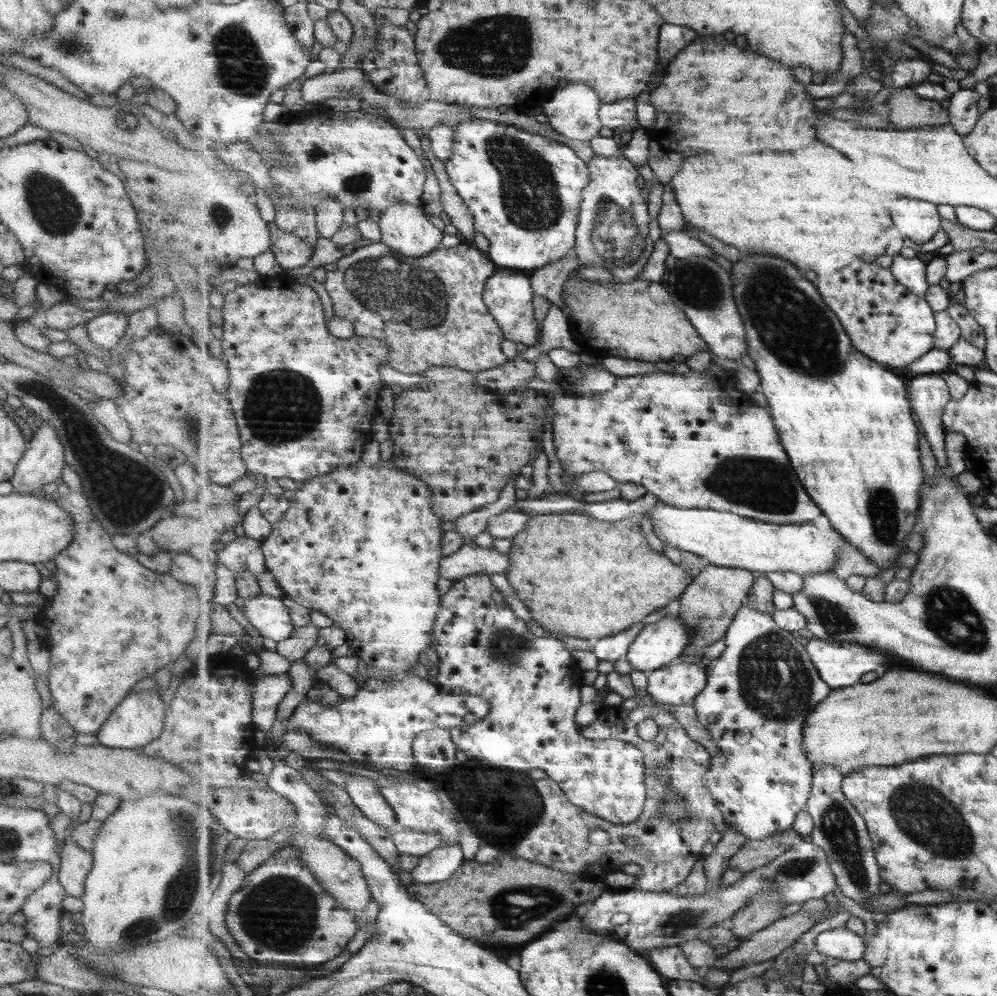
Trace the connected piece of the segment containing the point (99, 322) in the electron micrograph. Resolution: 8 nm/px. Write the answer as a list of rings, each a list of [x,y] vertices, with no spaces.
[[[97,314],[86,324],[86,334],[97,348],[109,351],[128,332],[129,318],[122,314]]]

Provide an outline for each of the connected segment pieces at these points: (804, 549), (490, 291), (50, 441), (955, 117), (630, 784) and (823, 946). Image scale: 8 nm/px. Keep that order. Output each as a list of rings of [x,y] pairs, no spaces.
[[[660,501],[649,511],[654,533],[669,546],[707,558],[710,565],[744,568],[750,572],[791,571],[805,573],[831,571],[837,562],[837,550],[848,542],[821,514],[805,524],[769,524],[737,513],[715,509],[679,508]]]
[[[515,270],[514,273],[509,274],[509,272],[502,271],[495,273],[487,280],[483,298],[490,308],[491,315],[499,322],[499,327],[507,340],[511,340],[514,343],[522,342],[527,346],[533,346],[537,342],[539,324],[534,318],[533,296],[530,273]]]
[[[43,421],[40,427],[34,430],[31,439],[27,442],[27,449],[21,455],[13,476],[8,480],[15,494],[33,494],[35,490],[42,488],[44,484],[49,484],[60,479],[61,469],[64,462],[63,445],[59,442],[54,428]]]
[[[959,88],[952,95],[948,106],[950,123],[963,138],[975,128],[980,119],[979,100],[981,100],[981,95],[974,88]]]
[[[479,573],[454,581],[451,589],[442,596],[442,611],[438,614],[433,634],[433,648],[439,653],[438,686],[444,692],[453,695],[479,695],[491,703],[490,713],[482,722],[477,722],[467,727],[459,726],[450,730],[458,750],[465,751],[465,754],[473,756],[473,758],[481,758],[481,760],[485,760],[491,766],[503,766],[503,768],[513,768],[513,770],[535,770],[535,768],[539,768],[559,784],[567,799],[581,811],[588,812],[595,818],[599,818],[599,820],[603,820],[608,824],[626,825],[634,823],[642,815],[647,800],[646,772],[648,768],[646,765],[646,754],[632,742],[625,742],[619,739],[589,740],[583,735],[583,730],[580,729],[575,718],[577,718],[577,710],[581,708],[582,703],[581,690],[584,670],[575,661],[572,652],[569,652],[568,649],[565,650],[563,642],[558,640],[557,637],[535,636],[529,629],[529,626],[527,626],[527,622],[515,616],[515,612],[509,608],[509,604],[505,601],[503,595],[491,582],[489,574]]]
[[[845,925],[820,932],[816,936],[816,951],[826,957],[841,960],[857,961],[864,958],[867,952],[866,942]]]

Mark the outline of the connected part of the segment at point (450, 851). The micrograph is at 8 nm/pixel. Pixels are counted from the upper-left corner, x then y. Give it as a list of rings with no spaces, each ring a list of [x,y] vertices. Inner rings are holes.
[[[444,845],[420,857],[420,862],[410,873],[415,883],[434,883],[447,880],[465,862],[460,845]]]

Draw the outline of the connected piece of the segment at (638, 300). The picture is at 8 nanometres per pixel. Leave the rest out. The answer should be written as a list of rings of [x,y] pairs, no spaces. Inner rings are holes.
[[[575,269],[565,283],[563,299],[570,310],[568,318],[573,336],[581,343],[585,351],[594,357],[604,359],[618,356],[643,362],[670,362],[671,358],[675,358],[677,354],[687,357],[697,352],[710,350],[707,341],[703,340],[686,313],[678,308],[663,283],[637,278],[631,283],[619,283],[616,287],[610,287],[599,281],[580,282],[579,269]]]

